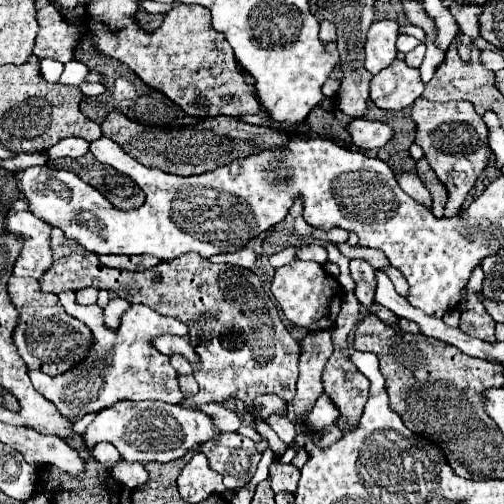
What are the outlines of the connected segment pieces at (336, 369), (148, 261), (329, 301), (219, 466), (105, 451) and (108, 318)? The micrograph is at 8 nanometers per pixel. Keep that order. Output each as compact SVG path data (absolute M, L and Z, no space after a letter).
M345 320L339 322L339 328L333 328L333 334L341 334L339 348L335 346L331 358L325 364L323 370L323 386L329 394L329 398L335 402L341 416L349 418L351 422L357 422L363 414L367 396L369 396L369 380L349 362L349 346L347 346L347 334L351 330L351 322L345 330Z
M99 256L99 260L109 268L131 270L131 272L143 272L159 264L159 260L153 256Z
M295 260L293 264L277 268L273 276L271 292L279 302L287 320L315 332L331 330L335 326L335 320L341 310L341 302L343 302L343 288L339 286L337 278L327 274L321 264L305 262L305 260Z
M221 432L217 442L203 442L199 450L207 456L211 470L223 476L227 488L243 488L255 474L261 458L255 442L239 432Z
M99 442L95 448L93 448L93 456L97 458L97 462L101 462L103 466L107 466L107 468L113 468L115 466L115 462L119 460L119 452L117 452L117 448L113 446L113 444L109 444L109 442Z
M119 296L111 298L109 304L105 306L105 326L109 326L109 328L117 328L121 316L123 316L129 308L131 308L131 304L125 302L125 298L119 298Z

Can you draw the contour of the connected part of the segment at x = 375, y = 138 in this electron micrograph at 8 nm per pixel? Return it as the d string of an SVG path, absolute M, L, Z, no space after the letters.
M357 118L349 124L349 132L353 138L353 144L359 146L361 150L371 150L371 148L381 148L385 146L391 136L393 128L385 126L379 120L367 120L367 118Z

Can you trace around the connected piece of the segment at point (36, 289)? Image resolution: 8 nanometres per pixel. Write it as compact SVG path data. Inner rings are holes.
M11 276L9 282L9 296L15 308L19 310L19 324L13 332L13 342L31 370L41 370L49 376L65 374L81 358L85 358L89 346L93 346L91 330L71 314L65 314L57 294L45 294L35 278L17 278Z

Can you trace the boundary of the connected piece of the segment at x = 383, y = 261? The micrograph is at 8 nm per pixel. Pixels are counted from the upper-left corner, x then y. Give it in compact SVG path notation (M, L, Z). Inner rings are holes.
M339 244L337 246L341 250L343 256L347 258L363 258L367 260L373 268L387 268L389 260L385 258L385 254L381 250L373 250L373 248L361 248L361 246L349 246L349 244Z

